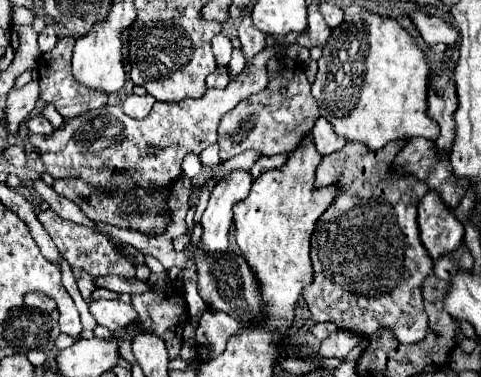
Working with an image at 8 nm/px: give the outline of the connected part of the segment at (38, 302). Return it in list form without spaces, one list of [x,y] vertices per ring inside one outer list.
[[[35,292],[27,293],[27,296],[25,296],[25,304],[31,306],[31,308],[39,308],[39,310],[43,310],[43,312],[47,312],[47,314],[57,309],[56,304],[46,304],[46,295],[40,295],[39,293],[37,296]]]

